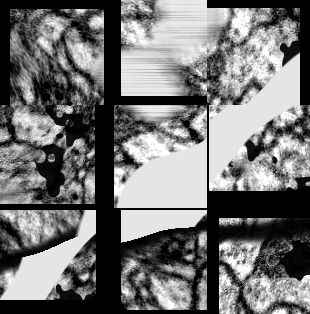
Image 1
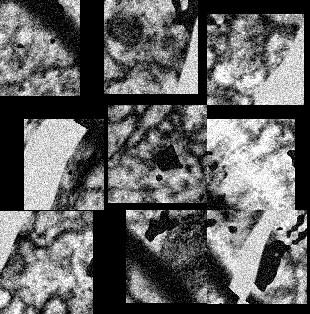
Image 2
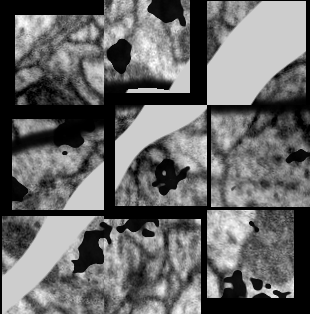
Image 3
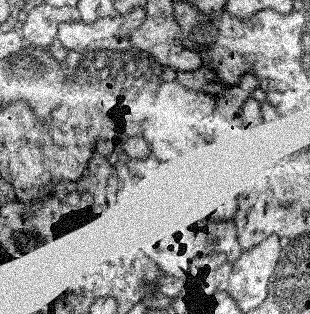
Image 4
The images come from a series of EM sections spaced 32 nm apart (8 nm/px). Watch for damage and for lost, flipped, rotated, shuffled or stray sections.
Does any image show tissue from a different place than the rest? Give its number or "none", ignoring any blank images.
none

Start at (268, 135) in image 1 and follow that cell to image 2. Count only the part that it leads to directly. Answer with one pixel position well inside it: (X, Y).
(54, 313)

